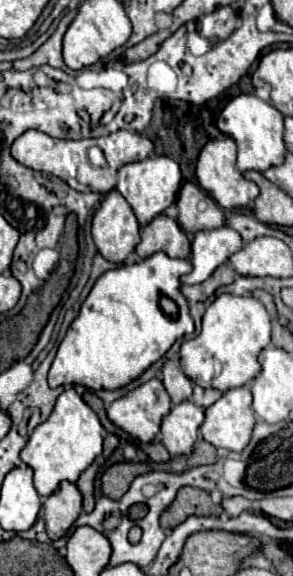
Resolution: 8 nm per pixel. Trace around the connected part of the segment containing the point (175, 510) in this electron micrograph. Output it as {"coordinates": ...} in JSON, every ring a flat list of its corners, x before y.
{"coordinates":[[185,486,179,490,173,504,161,514,161,528,175,528,187,520,187,516,215,516,217,512,221,512,221,506,211,502,209,492]]}

